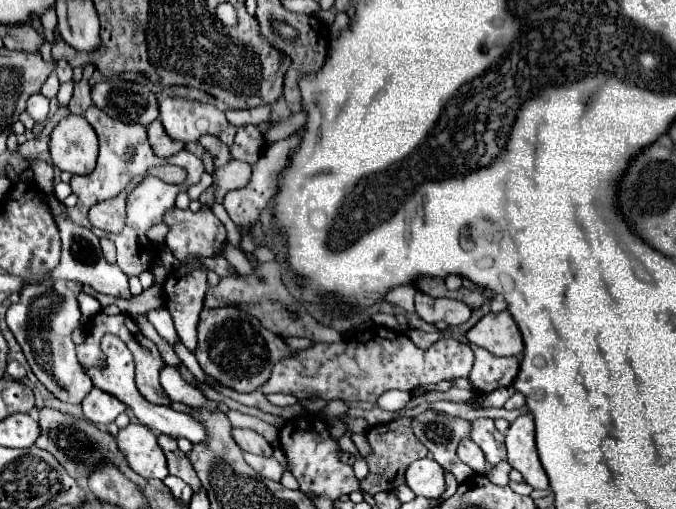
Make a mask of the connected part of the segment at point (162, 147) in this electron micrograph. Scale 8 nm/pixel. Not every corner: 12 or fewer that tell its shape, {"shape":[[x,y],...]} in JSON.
{"shape":[[158,119],[148,125],[148,141],[158,157],[184,149],[166,135]]}

